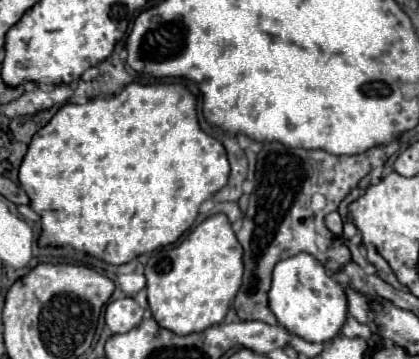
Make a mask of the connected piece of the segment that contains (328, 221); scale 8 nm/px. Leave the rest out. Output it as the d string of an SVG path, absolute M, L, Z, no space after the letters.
M331 212L331 214L327 214L325 217L325 225L331 232L333 232L333 234L341 236L341 232L343 232L343 222L341 222L339 212Z

